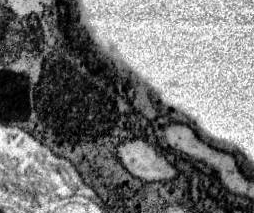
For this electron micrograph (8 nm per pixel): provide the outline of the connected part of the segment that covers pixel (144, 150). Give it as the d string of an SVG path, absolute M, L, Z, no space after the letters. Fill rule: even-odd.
M143 139L121 143L117 147L117 157L131 175L143 181L163 181L177 177L177 169Z

